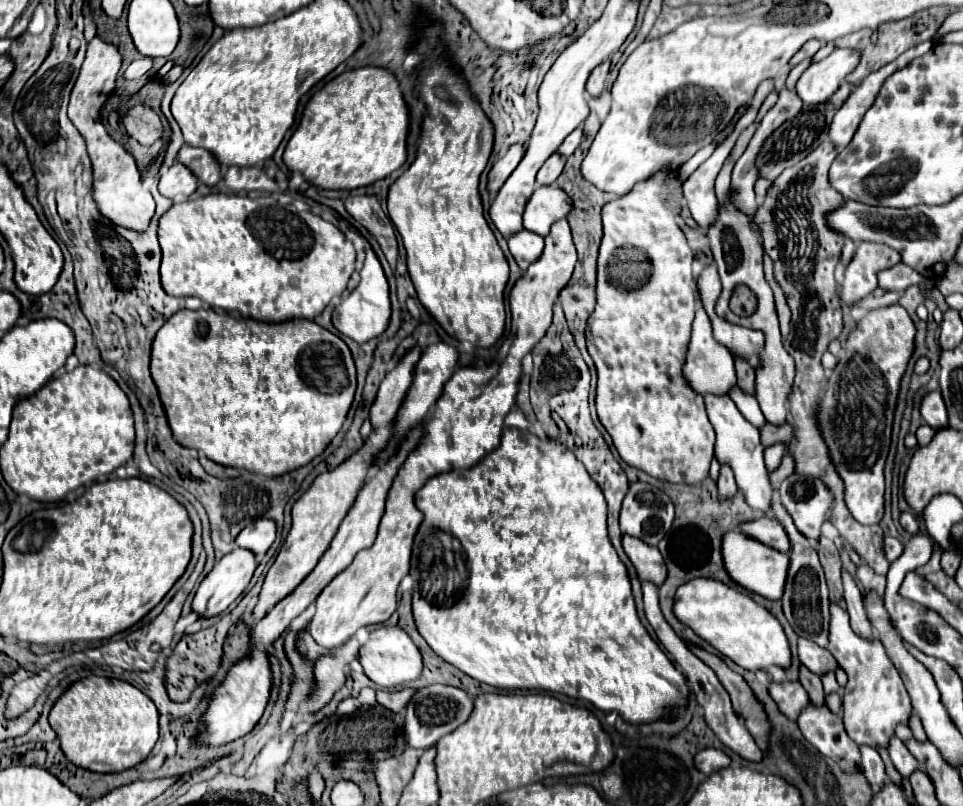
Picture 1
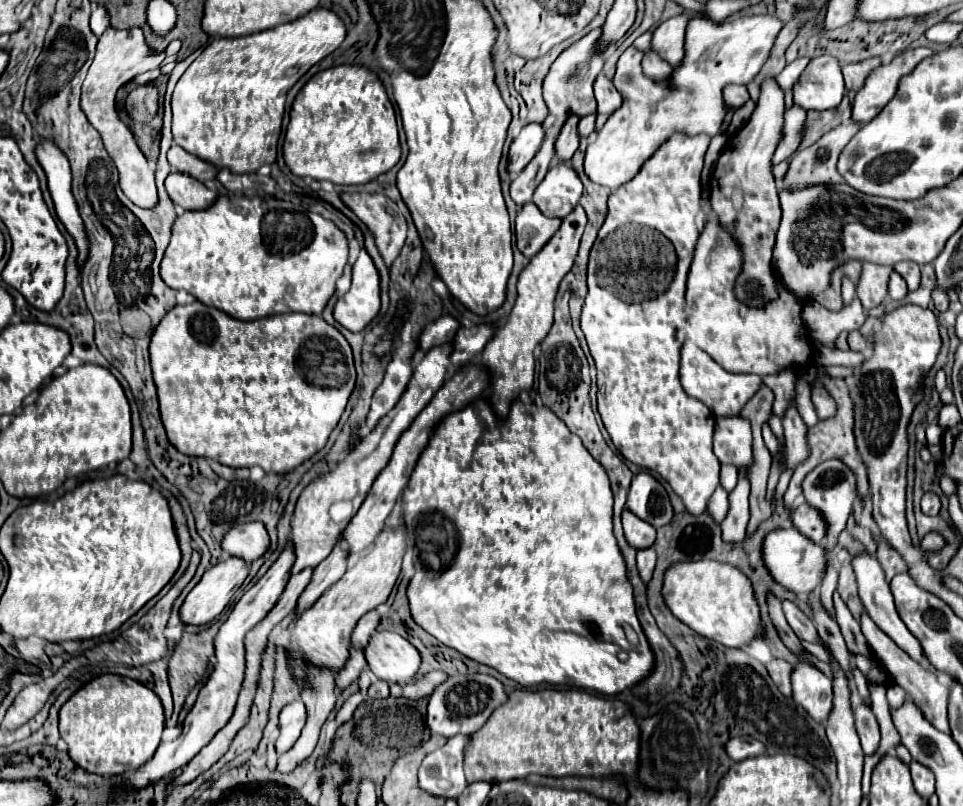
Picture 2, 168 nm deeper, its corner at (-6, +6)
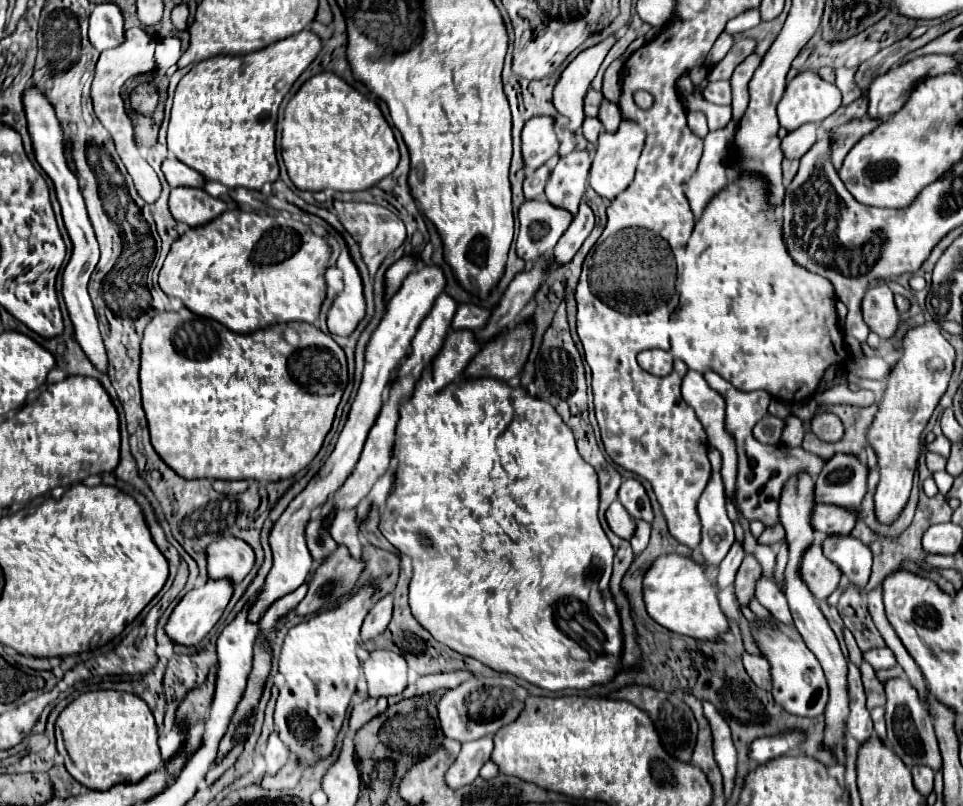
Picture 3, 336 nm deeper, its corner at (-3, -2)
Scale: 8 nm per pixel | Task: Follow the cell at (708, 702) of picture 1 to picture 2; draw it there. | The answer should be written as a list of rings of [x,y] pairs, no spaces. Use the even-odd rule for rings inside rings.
[[[642,548],[636,552],[636,564],[638,564],[638,572],[642,576],[644,582],[648,582],[652,578],[652,570],[656,564],[656,552],[652,548]]]

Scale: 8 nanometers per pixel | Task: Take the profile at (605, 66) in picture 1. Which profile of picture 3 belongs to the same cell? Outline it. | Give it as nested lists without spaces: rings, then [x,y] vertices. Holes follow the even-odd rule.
[[[603,98],[601,106],[599,106],[599,120],[607,132],[615,132],[615,128],[619,128],[619,122],[621,122],[619,106],[609,102],[607,98]]]

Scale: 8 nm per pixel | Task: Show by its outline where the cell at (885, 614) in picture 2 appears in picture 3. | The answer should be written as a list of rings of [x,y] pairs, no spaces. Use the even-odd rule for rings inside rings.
[[[829,536],[823,542],[823,554],[839,566],[839,570],[863,590],[871,576],[871,550],[851,536]]]

